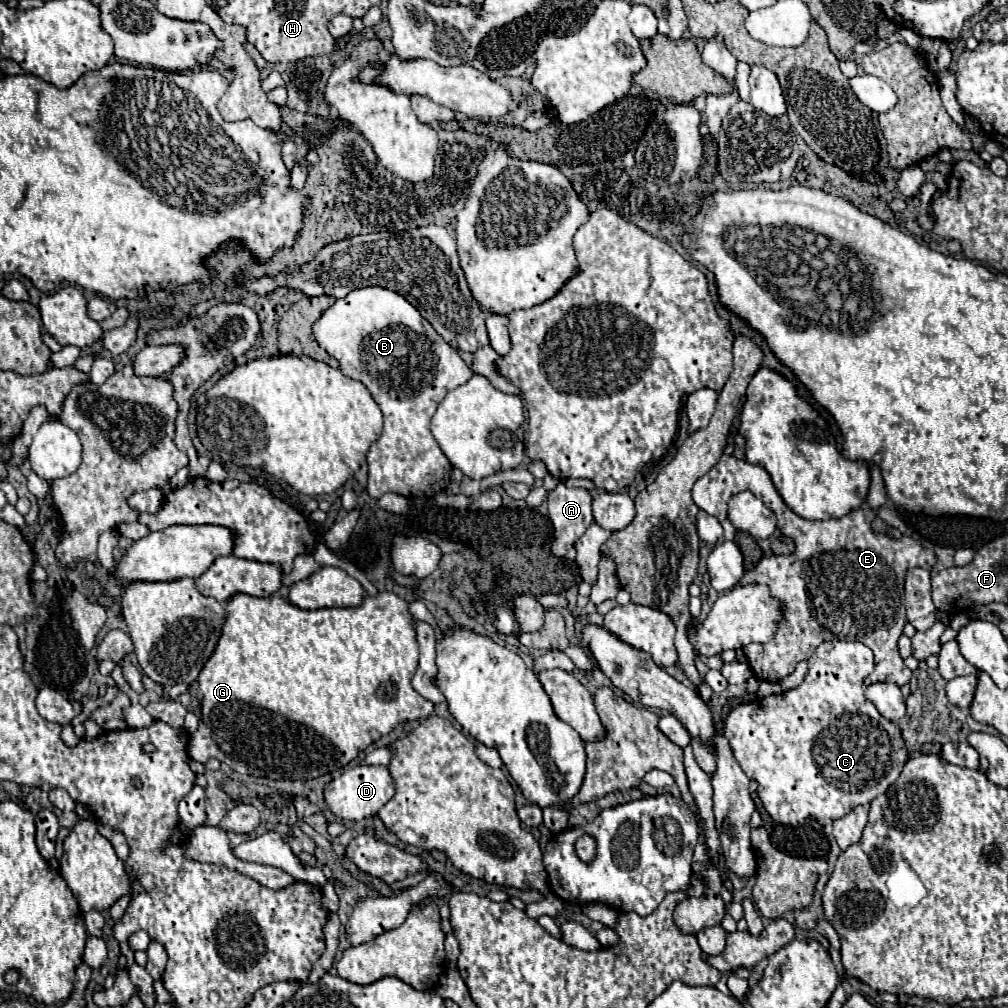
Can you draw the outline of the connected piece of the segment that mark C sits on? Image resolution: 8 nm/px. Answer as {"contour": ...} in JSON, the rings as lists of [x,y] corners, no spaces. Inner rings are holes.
{"contour":[[[826,641],[808,659],[808,673],[806,673],[804,681],[798,687],[794,687],[790,691],[784,691],[784,693],[778,693],[778,695],[770,695],[770,697],[764,697],[764,699],[756,699],[756,701],[738,705],[738,707],[734,707],[730,711],[730,715],[726,719],[726,727],[724,727],[724,737],[730,741],[734,757],[740,763],[742,771],[750,779],[758,781],[758,797],[764,803],[764,809],[768,811],[768,815],[776,823],[782,823],[782,825],[802,825],[808,817],[814,817],[820,823],[836,821],[836,819],[848,815],[856,805],[870,805],[872,799],[876,799],[878,795],[886,793],[886,789],[898,779],[904,763],[908,761],[908,751],[904,747],[900,727],[896,727],[892,721],[884,719],[878,713],[878,709],[870,701],[866,701],[866,697],[864,697],[864,689],[866,689],[864,687],[864,677],[870,675],[872,669],[874,669],[872,651],[866,645],[862,645],[860,641],[852,641],[852,643],[848,643],[848,641]]]}

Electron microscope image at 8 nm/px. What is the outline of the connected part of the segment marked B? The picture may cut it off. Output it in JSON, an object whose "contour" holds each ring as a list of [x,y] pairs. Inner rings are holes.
{"contour":[[[362,287],[350,291],[344,299],[326,309],[320,319],[312,325],[312,333],[318,345],[340,363],[340,371],[356,381],[362,381],[372,393],[374,401],[384,413],[384,431],[380,439],[368,451],[368,495],[380,499],[384,493],[398,493],[408,499],[434,497],[450,485],[452,465],[438,447],[430,433],[430,419],[438,403],[450,389],[466,383],[474,373],[460,359],[454,347],[450,347],[432,325],[412,307],[402,295],[384,287]]]}

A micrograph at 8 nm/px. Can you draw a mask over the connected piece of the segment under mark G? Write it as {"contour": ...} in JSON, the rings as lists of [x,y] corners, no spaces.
{"contour":[[[378,591],[376,595],[364,595],[362,605],[358,607],[342,607],[342,609],[318,609],[304,611],[290,605],[282,597],[252,597],[252,595],[234,595],[226,601],[226,623],[222,629],[222,637],[216,645],[214,655],[206,661],[202,673],[198,675],[198,701],[200,701],[200,727],[190,735],[188,755],[194,761],[206,763],[210,757],[226,763],[232,771],[240,775],[260,775],[272,779],[314,779],[326,773],[334,773],[354,761],[360,751],[370,747],[380,737],[388,735],[396,725],[404,721],[424,719],[434,711],[434,703],[426,701],[412,687],[412,673],[416,673],[418,665],[418,641],[416,641],[416,619],[410,615],[410,603],[398,597],[392,591]]]}

